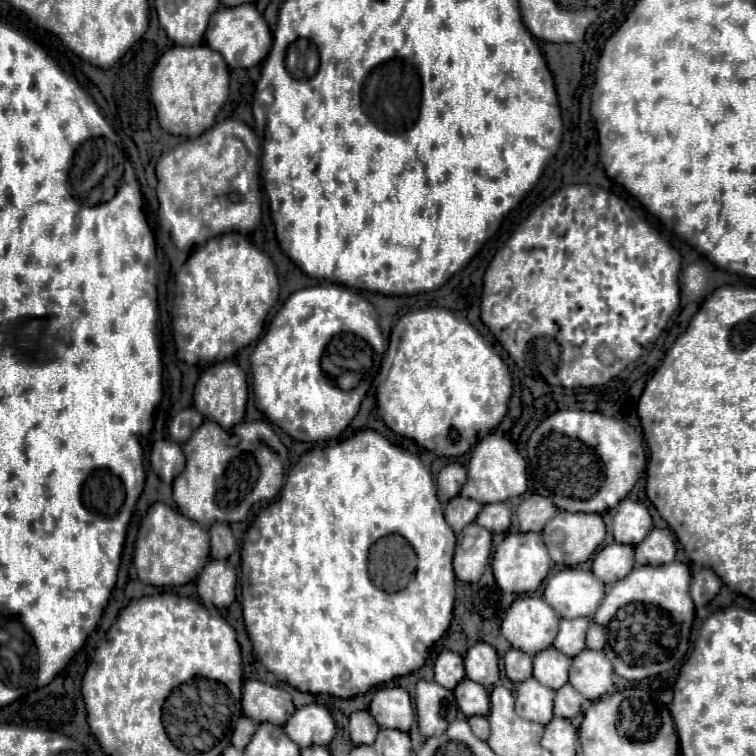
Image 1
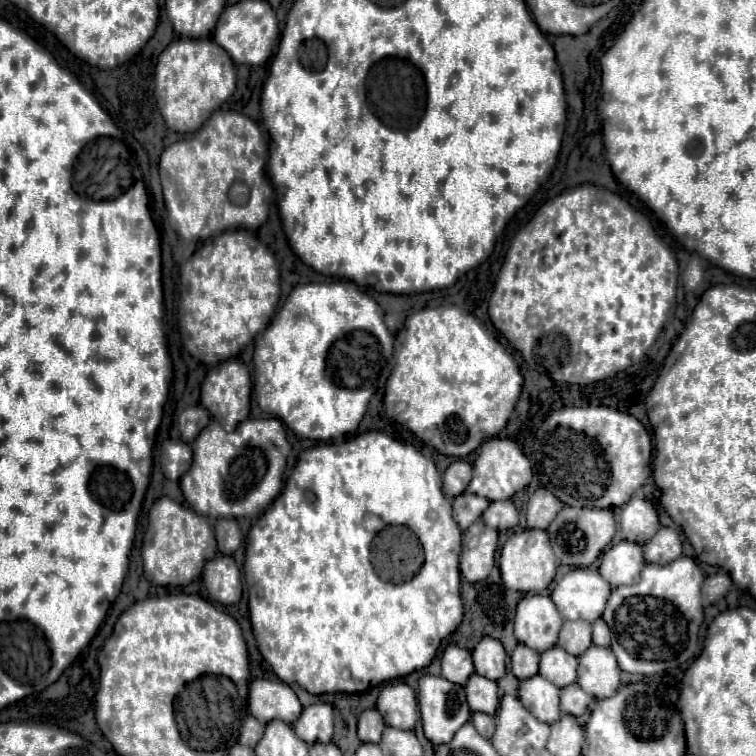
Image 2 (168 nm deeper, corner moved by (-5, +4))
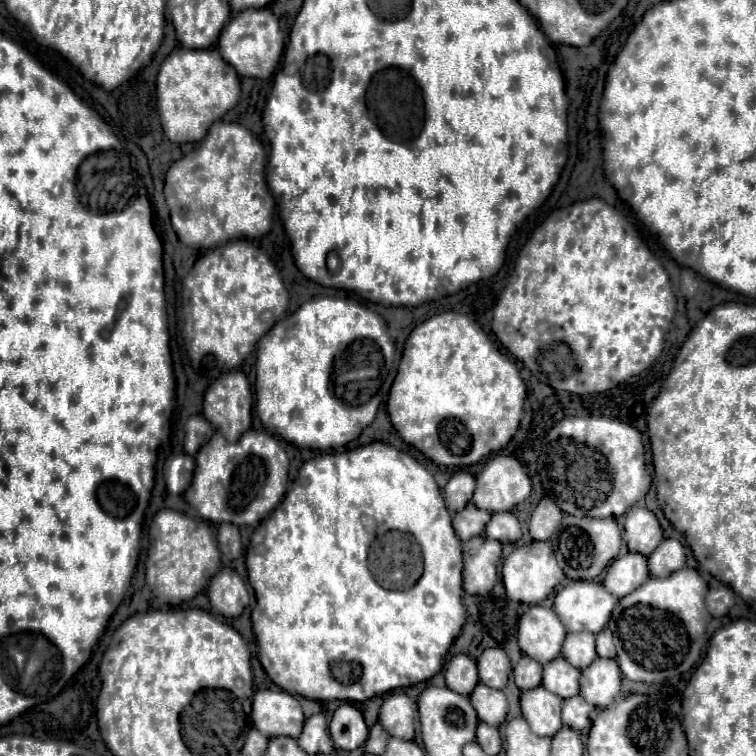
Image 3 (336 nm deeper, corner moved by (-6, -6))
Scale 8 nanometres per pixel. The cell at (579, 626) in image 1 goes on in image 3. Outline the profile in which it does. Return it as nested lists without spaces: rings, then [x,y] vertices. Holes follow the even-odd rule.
[[[580,631],[580,633],[568,633],[564,647],[562,647],[562,657],[568,659],[576,669],[588,667],[596,659],[596,645],[594,645],[596,635],[590,631]]]

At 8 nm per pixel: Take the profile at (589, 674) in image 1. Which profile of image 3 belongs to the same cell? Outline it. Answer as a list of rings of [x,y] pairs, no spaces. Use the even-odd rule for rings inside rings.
[[[598,657],[580,677],[580,695],[596,707],[608,707],[620,693],[622,673],[614,659]]]

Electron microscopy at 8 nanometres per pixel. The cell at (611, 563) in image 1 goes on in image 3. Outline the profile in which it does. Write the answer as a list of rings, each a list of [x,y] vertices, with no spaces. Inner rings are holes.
[[[628,553],[624,557],[618,557],[606,573],[604,587],[618,599],[624,595],[632,593],[636,587],[640,587],[646,579],[650,577],[648,573],[648,563],[644,555]]]

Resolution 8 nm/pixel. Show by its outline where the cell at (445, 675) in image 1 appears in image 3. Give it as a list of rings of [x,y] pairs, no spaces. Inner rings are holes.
[[[454,655],[446,665],[446,685],[460,695],[470,695],[478,685],[476,661],[468,655]]]

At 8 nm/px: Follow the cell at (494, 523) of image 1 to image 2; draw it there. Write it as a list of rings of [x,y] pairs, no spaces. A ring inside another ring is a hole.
[[[493,501],[489,505],[489,509],[483,513],[483,521],[485,521],[485,525],[489,525],[497,531],[505,531],[519,523],[519,513],[517,513],[513,501]]]

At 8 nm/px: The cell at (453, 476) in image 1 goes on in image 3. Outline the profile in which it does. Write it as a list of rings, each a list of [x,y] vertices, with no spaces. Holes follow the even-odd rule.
[[[456,473],[444,487],[444,501],[450,513],[462,511],[468,501],[472,499],[472,491],[474,491],[474,477],[470,473]]]

